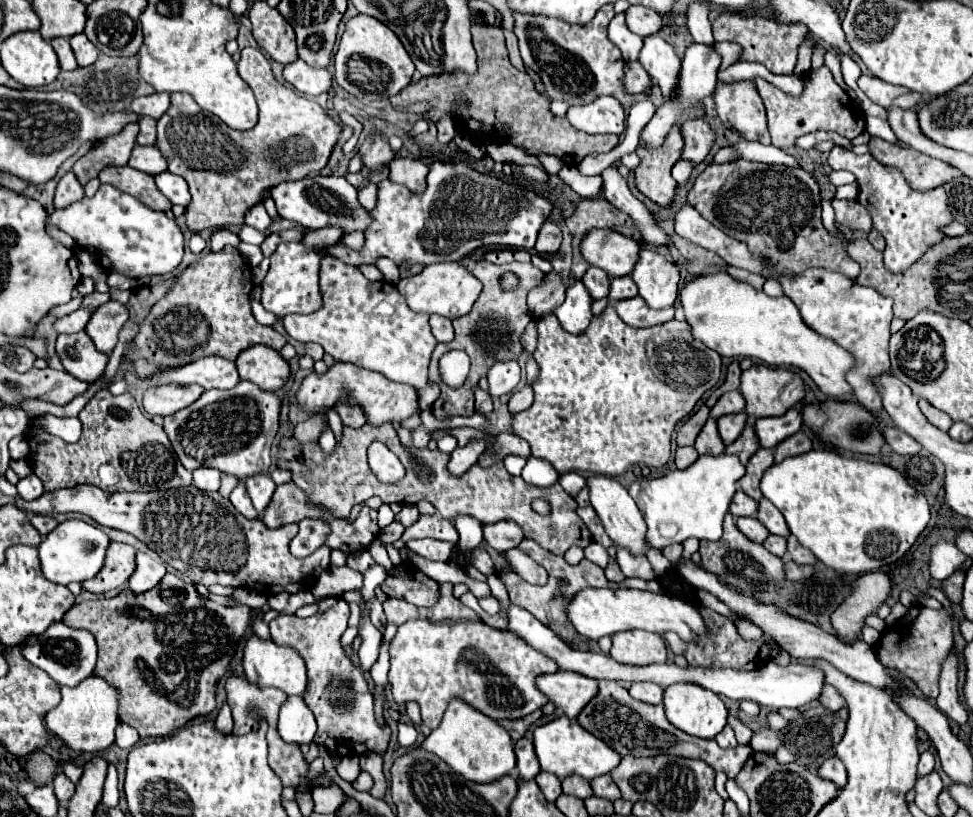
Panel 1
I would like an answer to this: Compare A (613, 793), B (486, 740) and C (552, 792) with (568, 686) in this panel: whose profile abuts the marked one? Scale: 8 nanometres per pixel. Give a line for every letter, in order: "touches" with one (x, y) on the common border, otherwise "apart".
A: apart
B: apart
C: apart

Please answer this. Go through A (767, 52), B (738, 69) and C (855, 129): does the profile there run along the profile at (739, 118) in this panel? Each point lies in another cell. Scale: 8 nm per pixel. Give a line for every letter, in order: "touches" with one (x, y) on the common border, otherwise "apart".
A: apart
B: touches (734, 80)
C: touches (764, 109)

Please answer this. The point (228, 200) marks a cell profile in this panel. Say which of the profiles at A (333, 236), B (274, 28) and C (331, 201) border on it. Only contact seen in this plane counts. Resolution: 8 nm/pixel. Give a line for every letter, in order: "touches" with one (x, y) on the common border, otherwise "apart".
A: apart
B: touches (264, 52)
C: touches (295, 180)

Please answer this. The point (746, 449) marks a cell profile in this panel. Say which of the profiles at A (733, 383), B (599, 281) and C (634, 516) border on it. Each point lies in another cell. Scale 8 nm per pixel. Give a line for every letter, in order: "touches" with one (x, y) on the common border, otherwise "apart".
A: apart
B: apart
C: apart

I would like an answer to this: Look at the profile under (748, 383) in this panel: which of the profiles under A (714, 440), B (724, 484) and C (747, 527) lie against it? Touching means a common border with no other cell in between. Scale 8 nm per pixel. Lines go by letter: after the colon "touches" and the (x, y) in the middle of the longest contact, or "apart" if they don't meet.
A: apart
B: apart
C: apart

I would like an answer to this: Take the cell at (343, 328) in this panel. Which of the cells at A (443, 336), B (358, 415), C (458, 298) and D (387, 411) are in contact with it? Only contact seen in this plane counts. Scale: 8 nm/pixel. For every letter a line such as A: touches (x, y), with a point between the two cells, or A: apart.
A: touches (431, 329)
B: apart
C: touches (407, 303)
D: touches (378, 373)

